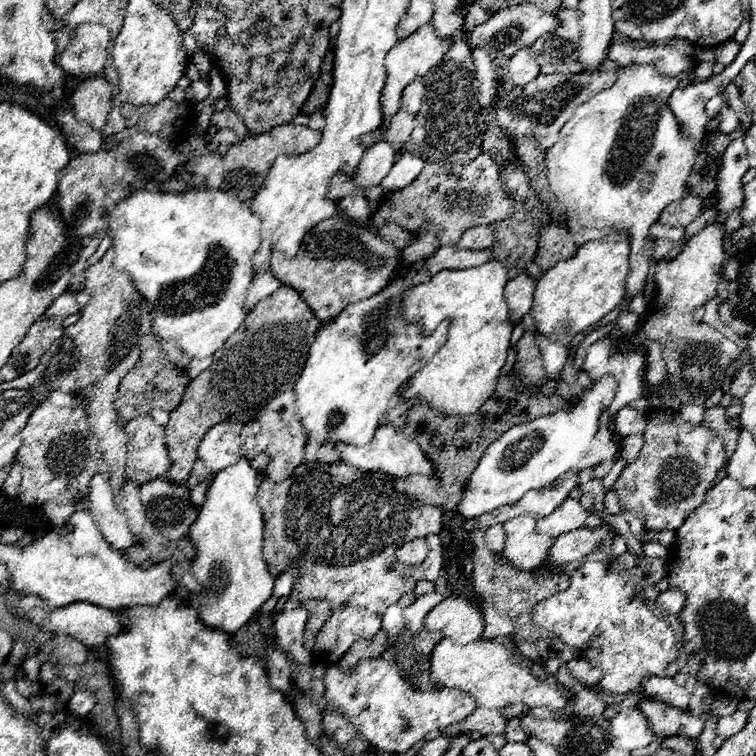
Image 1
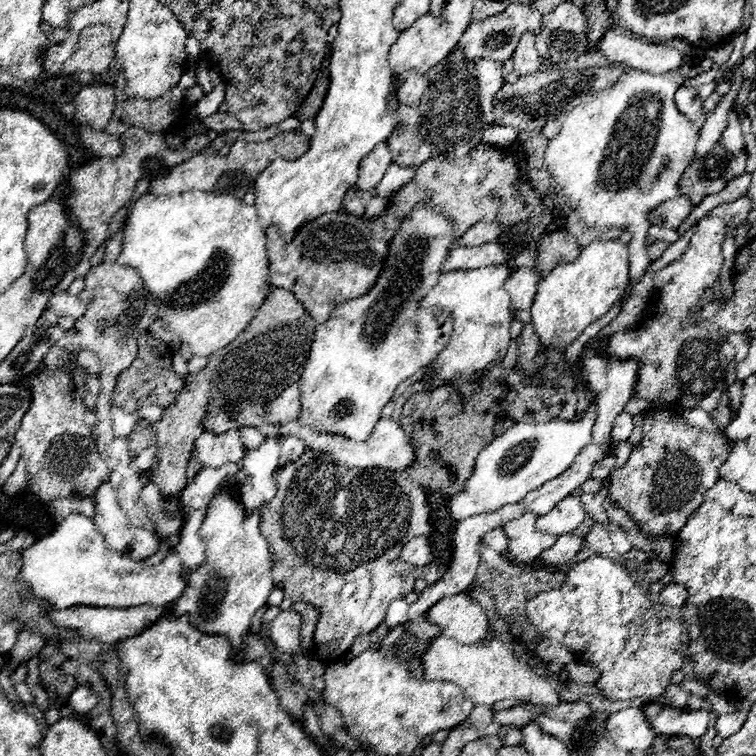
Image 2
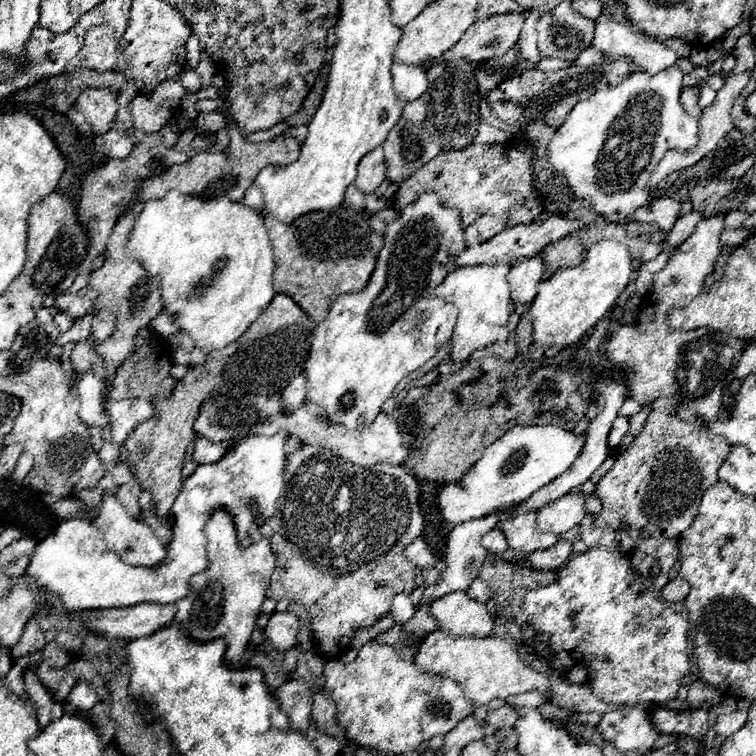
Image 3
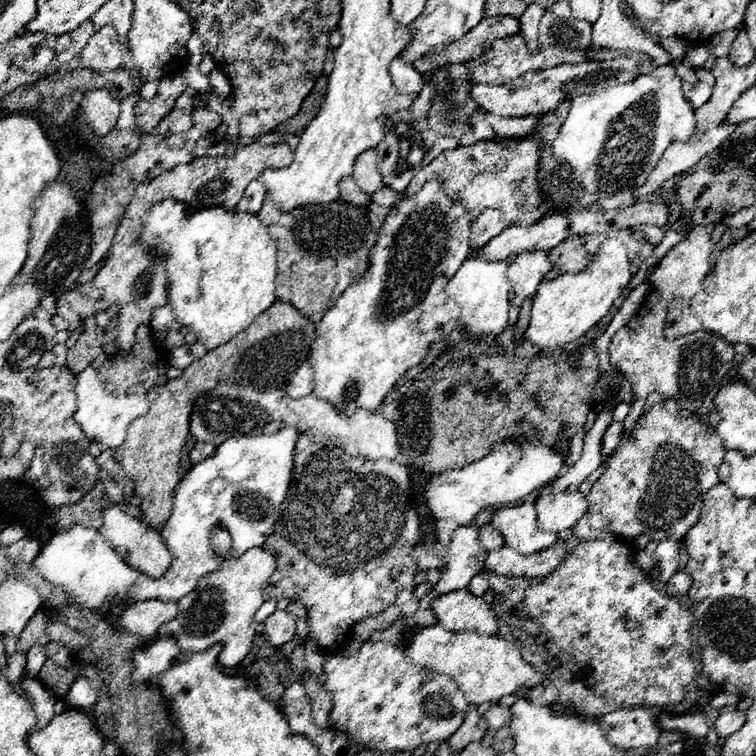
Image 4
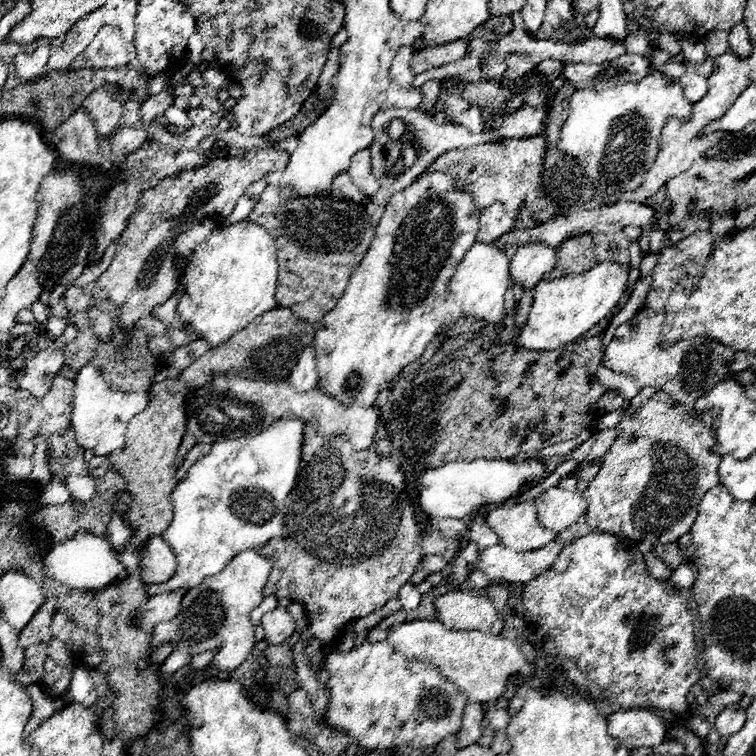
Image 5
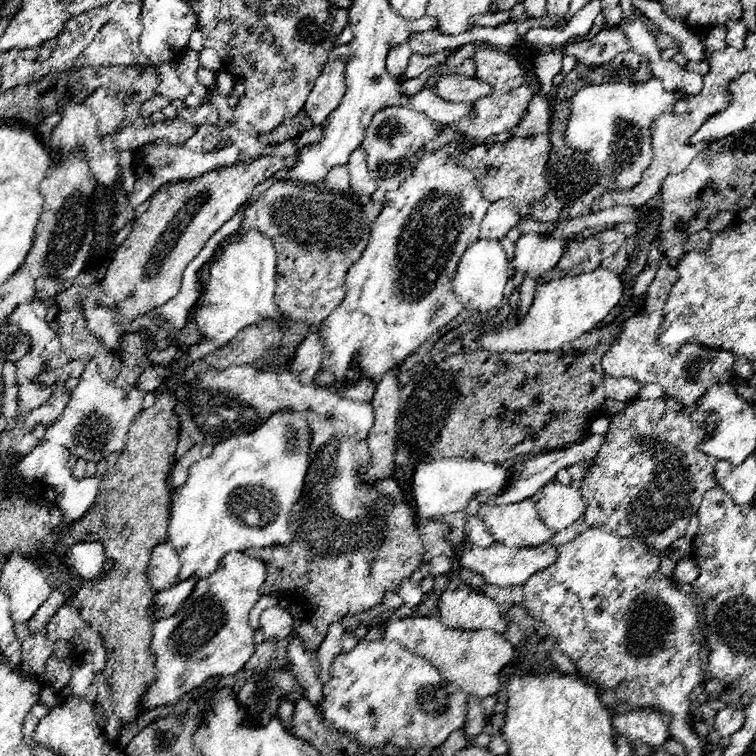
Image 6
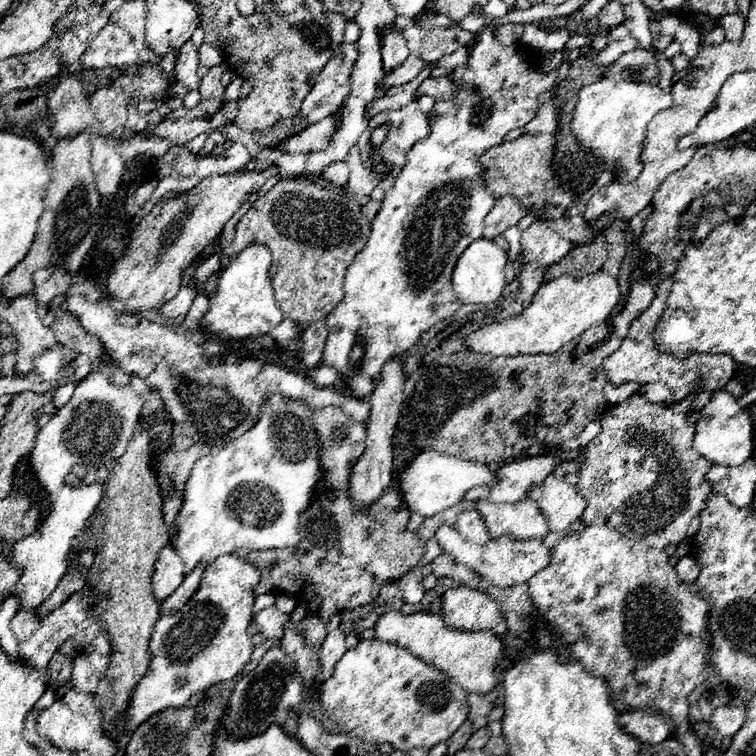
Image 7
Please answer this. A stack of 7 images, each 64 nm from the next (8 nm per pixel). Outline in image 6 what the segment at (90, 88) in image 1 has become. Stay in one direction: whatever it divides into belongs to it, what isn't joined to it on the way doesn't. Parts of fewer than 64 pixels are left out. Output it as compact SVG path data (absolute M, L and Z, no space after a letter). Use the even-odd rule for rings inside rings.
M106 88L94 90L84 100L84 104L90 108L94 118L98 120L98 132L102 136L114 134L124 120L124 100Z

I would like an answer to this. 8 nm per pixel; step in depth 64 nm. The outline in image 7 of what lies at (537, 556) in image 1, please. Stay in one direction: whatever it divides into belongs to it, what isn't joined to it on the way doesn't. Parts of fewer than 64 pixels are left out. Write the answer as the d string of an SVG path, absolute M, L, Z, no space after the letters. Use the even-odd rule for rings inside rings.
M530 498L516 504L478 502L478 512L492 538L510 536L510 540L544 540L550 532L538 504Z

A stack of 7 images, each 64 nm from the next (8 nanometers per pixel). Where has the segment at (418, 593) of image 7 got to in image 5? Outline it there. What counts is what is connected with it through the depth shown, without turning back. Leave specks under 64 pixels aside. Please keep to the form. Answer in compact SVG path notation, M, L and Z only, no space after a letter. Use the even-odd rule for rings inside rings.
M406 584L406 586L402 586L402 590L398 592L398 600L402 602L402 608L410 612L410 610L418 608L418 604L420 604L420 594L418 594L418 590L416 590L414 584Z

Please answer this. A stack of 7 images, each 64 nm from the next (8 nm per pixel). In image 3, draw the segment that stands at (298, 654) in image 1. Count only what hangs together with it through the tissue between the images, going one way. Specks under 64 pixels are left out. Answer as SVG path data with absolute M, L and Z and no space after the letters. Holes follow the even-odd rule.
M276 612L266 624L264 636L276 650L286 652L294 648L298 636L298 616L292 612Z

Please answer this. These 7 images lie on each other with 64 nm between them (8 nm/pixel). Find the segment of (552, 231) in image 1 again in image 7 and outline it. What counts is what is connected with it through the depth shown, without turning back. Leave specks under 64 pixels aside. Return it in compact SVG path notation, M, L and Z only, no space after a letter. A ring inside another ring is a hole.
M600 234L592 242L576 244L572 252L568 252L562 260L552 264L544 274L544 282L550 282L560 276L582 278L582 276L594 274L602 268L602 264L606 262L606 256L608 256L606 242L604 242L604 236Z

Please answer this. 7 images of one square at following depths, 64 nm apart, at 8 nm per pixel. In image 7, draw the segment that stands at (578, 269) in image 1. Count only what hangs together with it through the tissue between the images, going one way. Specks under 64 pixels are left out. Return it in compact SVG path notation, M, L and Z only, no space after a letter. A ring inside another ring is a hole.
M596 272L584 278L556 278L546 282L534 294L530 306L516 318L500 320L482 326L472 332L464 344L480 354L498 356L518 356L518 354L552 354L558 352L572 338L586 332L596 322L610 316L612 308L620 302L620 288L614 276L606 272Z

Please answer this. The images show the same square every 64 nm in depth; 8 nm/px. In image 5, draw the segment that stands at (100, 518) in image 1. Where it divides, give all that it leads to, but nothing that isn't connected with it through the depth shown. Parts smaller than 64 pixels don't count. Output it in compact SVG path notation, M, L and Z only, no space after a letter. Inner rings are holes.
M114 512L112 520L108 522L106 538L110 540L112 548L116 548L116 550L124 550L128 538L130 538L130 526L124 522L124 518L118 512ZM150 538L140 556L142 556L140 562L142 578L148 584L166 582L176 570L176 556L162 538Z

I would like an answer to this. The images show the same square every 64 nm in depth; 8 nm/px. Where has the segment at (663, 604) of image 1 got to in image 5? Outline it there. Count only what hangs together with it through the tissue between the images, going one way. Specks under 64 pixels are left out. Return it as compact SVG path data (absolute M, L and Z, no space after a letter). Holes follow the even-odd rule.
M680 564L670 576L670 584L674 584L676 588L690 588L694 580L696 580L696 572L688 564Z

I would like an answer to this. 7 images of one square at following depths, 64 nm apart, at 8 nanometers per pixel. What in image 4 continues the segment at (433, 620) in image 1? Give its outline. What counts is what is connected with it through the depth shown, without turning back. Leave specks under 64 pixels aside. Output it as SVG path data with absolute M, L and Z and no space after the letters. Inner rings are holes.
M454 590L438 596L432 602L438 624L450 632L478 632L496 634L496 614L480 596L472 596L468 590Z

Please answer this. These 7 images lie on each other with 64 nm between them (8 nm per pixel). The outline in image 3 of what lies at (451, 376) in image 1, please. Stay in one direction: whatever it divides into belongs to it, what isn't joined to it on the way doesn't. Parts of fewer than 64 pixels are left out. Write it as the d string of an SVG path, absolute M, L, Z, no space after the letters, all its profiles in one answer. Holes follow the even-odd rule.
M462 266L456 272L450 272L432 296L442 296L446 302L452 302L458 308L458 320L452 334L452 348L448 352L452 362L466 362L474 352L484 350L492 342L506 342L508 318L512 314L510 288L506 282L510 266Z

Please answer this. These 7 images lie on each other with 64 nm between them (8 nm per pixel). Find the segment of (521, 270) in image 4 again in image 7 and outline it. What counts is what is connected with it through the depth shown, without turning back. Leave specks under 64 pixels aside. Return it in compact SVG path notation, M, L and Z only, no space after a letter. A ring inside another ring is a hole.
M534 218L534 224L522 232L520 238L520 258L522 264L538 262L548 268L554 260L562 260L566 252L570 252L574 244L556 234L546 220Z

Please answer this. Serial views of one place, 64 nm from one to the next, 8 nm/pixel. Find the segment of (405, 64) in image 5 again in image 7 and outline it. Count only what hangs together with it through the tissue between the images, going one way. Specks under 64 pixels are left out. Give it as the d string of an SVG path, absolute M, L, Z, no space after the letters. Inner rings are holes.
M396 30L382 32L382 62L384 62L386 72L398 68L408 58L408 54L410 50L400 32Z

